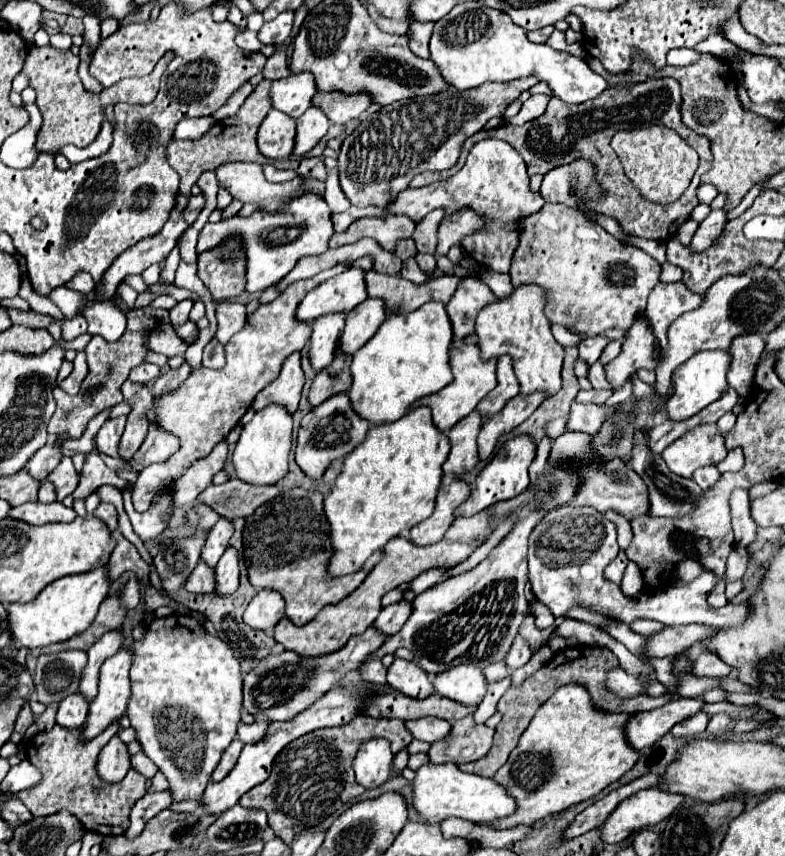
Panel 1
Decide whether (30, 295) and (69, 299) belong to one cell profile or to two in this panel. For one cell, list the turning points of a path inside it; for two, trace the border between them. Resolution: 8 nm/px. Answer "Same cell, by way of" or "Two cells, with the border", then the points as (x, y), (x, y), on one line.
Two cells, with the border (49, 297), (64, 313), (65, 319)

